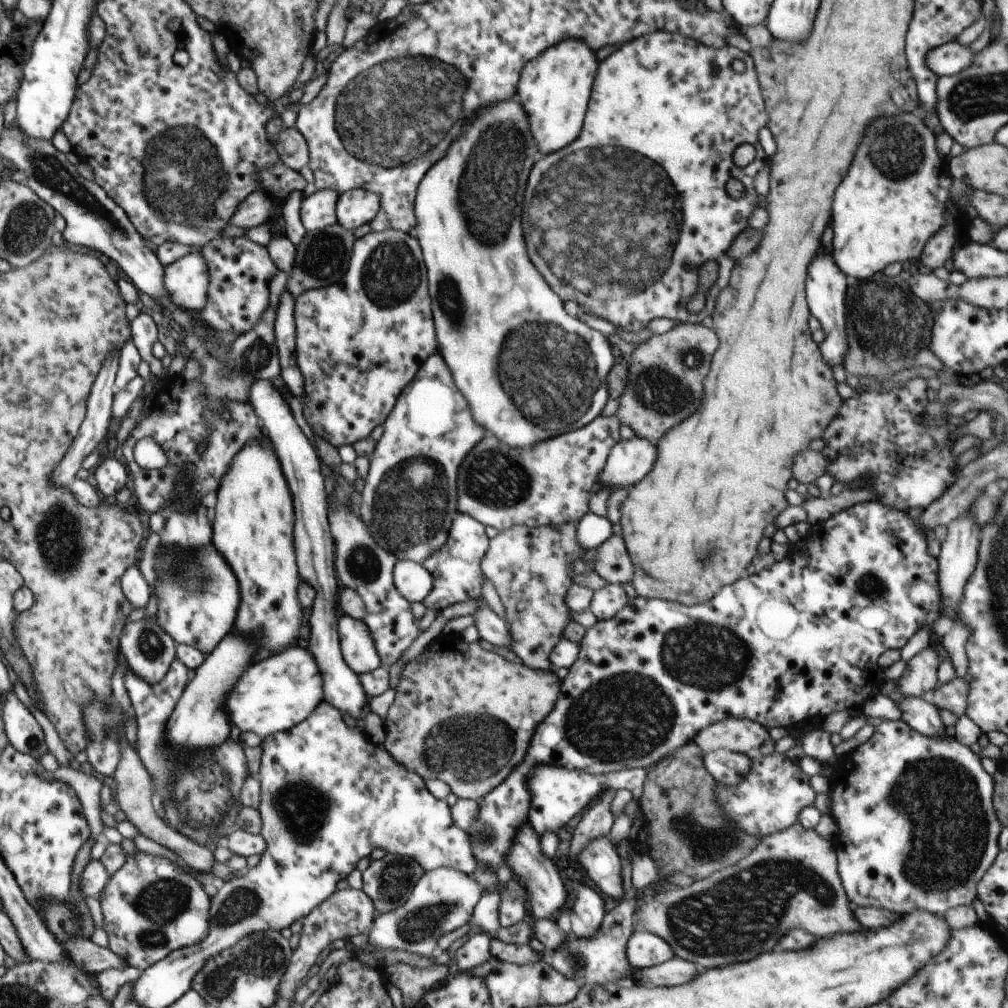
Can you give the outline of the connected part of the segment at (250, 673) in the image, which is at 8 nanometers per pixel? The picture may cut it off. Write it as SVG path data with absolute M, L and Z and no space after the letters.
M292 646L268 660L252 663L228 696L226 708L231 724L240 732L252 732L266 738L306 720L323 699L322 676L312 654L307 648Z

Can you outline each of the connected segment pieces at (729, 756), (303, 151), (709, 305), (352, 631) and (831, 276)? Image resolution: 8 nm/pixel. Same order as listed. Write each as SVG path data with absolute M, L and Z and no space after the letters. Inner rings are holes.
M728 750L703 754L703 764L717 783L740 784L750 772L750 756Z
M293 128L281 130L273 143L279 161L290 166L292 170L300 171L309 162L309 150L304 136Z
M657 31L654 34L642 36L642 38L634 40L634 42L630 42L630 44L624 44L618 52L614 52L612 56L608 56L608 58L600 62L596 78L594 78L594 88L592 88L592 96L590 96L590 102L588 102L580 136L572 144L568 144L568 147L562 148L558 152L552 152L548 156L542 156L536 162L536 166L530 172L530 180L528 180L526 194L524 194L524 222L522 222L522 228L524 228L526 236L528 236L528 256L530 256L532 264L536 266L540 274L546 278L550 288L556 292L557 296L560 296L567 314L570 314L572 318L579 319L578 316L583 311L598 316L598 318L606 320L624 331L635 333L646 329L648 322L656 318L668 318L677 323L688 323L702 322L706 316L712 314L714 302L716 302L718 294L728 286L730 272L734 268L734 260L730 256L728 256L728 262L718 262L720 264L720 280L706 294L704 310L698 312L696 316L692 316L686 309L686 305L688 300L698 291L699 269L708 260L720 260L720 256L724 256L728 252L734 238L748 226L748 218L754 212L754 208L758 206L758 192L754 190L754 178L760 172L760 168L764 168L764 162L766 162L766 154L764 154L764 150L762 150L762 146L758 142L758 130L768 124L768 112L764 108L764 100L762 100L758 84L758 74L756 74L754 62L748 53L728 44L721 48L708 48L708 46L704 46L702 42L696 39L684 37L680 34L670 34L670 32L665 31ZM734 60L744 62L744 72L734 71L734 68L732 68ZM741 144L750 144L758 152L754 162L748 164L746 168L739 168L732 160L734 150ZM730 178L736 178L744 185L746 192L744 198L736 200L728 194L726 183ZM682 212L684 212L684 226L682 226L682 234L680 234L680 240L678 240L678 230L680 230L680 224L682 224Z
M344 615L340 616L337 628L343 660L356 675L381 667L376 644L372 636L368 636L366 624Z
M818 250L816 258L808 266L808 280L806 280L806 298L810 312L820 320L820 328L824 330L825 338L820 343L820 354L828 362L828 366L834 367L844 362L848 356L848 332L846 316L846 298L847 289L849 288L846 281L846 274L840 272L832 260L832 256L826 250Z

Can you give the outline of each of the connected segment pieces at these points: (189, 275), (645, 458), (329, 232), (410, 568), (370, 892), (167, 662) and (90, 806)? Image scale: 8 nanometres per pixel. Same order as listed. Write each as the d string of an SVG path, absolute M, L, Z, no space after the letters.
M194 250L167 266L166 292L174 304L197 314L209 302L210 268L200 252Z
M635 436L620 440L609 453L604 470L600 470L598 484L602 489L634 486L641 482L656 463L656 445Z
M339 223L319 231L308 231L302 238L302 242L295 246L294 268L288 275L288 282L284 290L296 298L308 290L339 283L348 271L355 240L353 232L346 230Z
M399 560L393 571L393 582L398 593L410 603L423 603L432 592L434 578L421 563Z
M386 853L381 860L371 860L370 867L362 873L363 892L372 900L377 916L382 916L408 900L422 874L416 860Z
M144 616L142 620L128 622L126 631L123 633L123 639L120 640L123 652L121 653L127 658L127 663L132 672L138 673L147 682L151 684L159 684L167 676L171 669L171 665L175 663L175 649L177 644L156 621L155 616Z
M42 765L37 773L44 780L58 780L64 782L79 796L83 804L84 813L87 814L88 825L91 826L92 838L98 840L103 836L103 822L101 820L100 791L103 784L95 776L84 774L81 770L75 770L72 767L57 768L54 772L47 771Z

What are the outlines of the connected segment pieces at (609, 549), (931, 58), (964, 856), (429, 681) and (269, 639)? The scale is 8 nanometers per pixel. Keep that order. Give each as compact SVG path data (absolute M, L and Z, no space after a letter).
M612 534L597 549L595 572L608 583L623 585L632 582L634 564L620 534Z
M957 41L938 46L928 52L926 64L928 68L939 78L942 76L956 75L974 64L976 53L971 51L970 46L960 45Z
M902 717L899 720L884 720L875 727L874 734L853 750L838 759L837 776L832 781L830 790L830 816L837 824L839 832L833 843L836 850L838 873L842 880L846 895L852 906L884 908L890 912L904 915L915 910L924 910L934 915L943 916L950 908L958 906L972 906L976 899L976 888L982 876L992 866L999 852L998 838L1002 827L993 808L994 793L993 776L982 767L982 757L974 754L969 747L960 744L951 734L944 738L936 736L922 736L916 733Z
M441 633L422 654L404 665L396 699L384 720L386 741L382 747L396 763L416 772L424 781L441 780L458 799L480 801L525 760L530 736L554 710L560 686L561 680L554 671L532 670L523 663L508 662L496 652L482 648L480 641L466 643L457 634L445 636Z
M265 435L264 440L248 444L235 456L216 492L216 540L212 542L232 564L242 590L234 628L254 636L262 648L290 646L302 624L302 612L307 611L296 598L300 576L294 554L292 494Z

